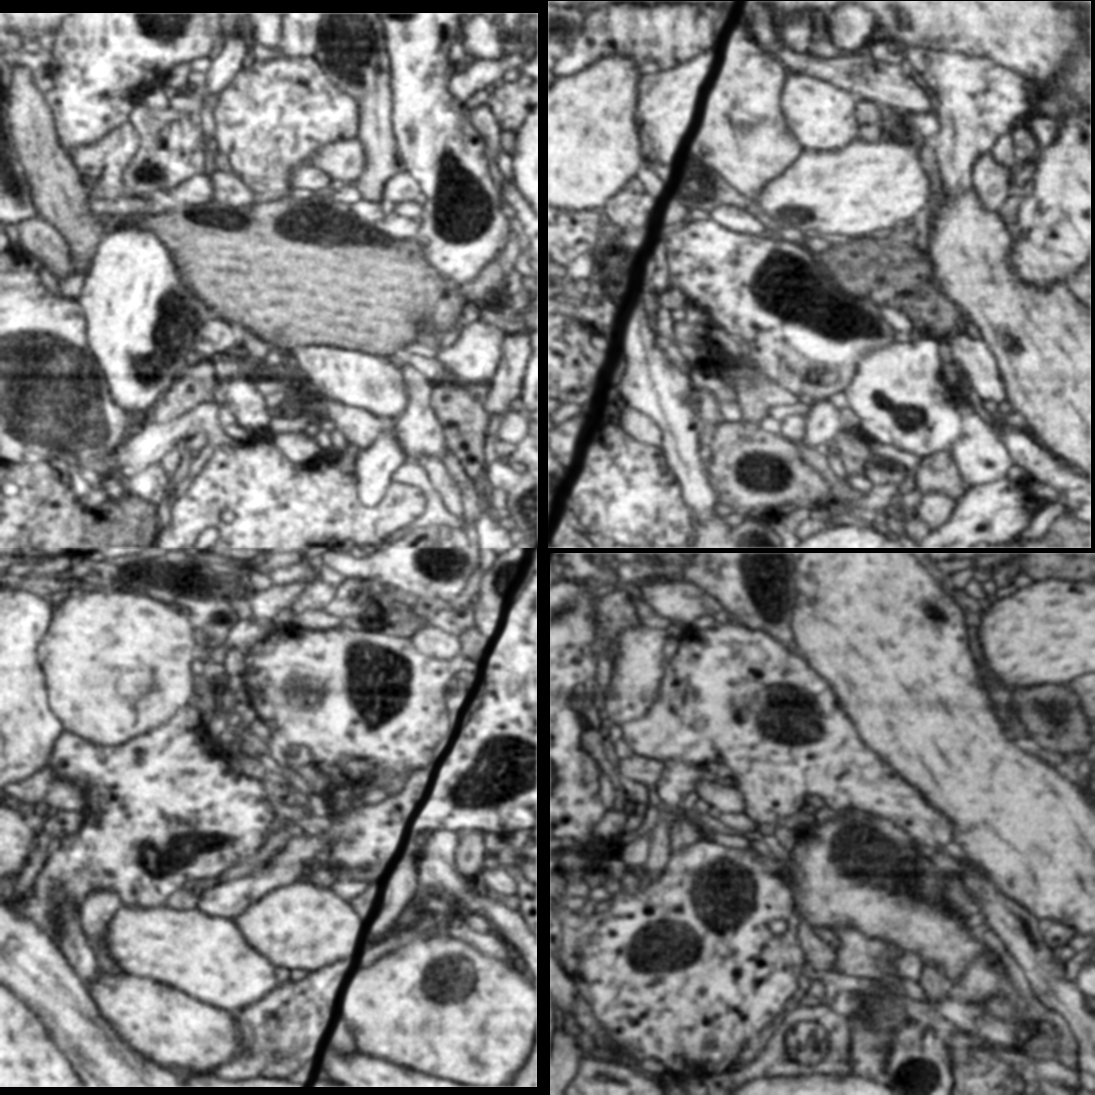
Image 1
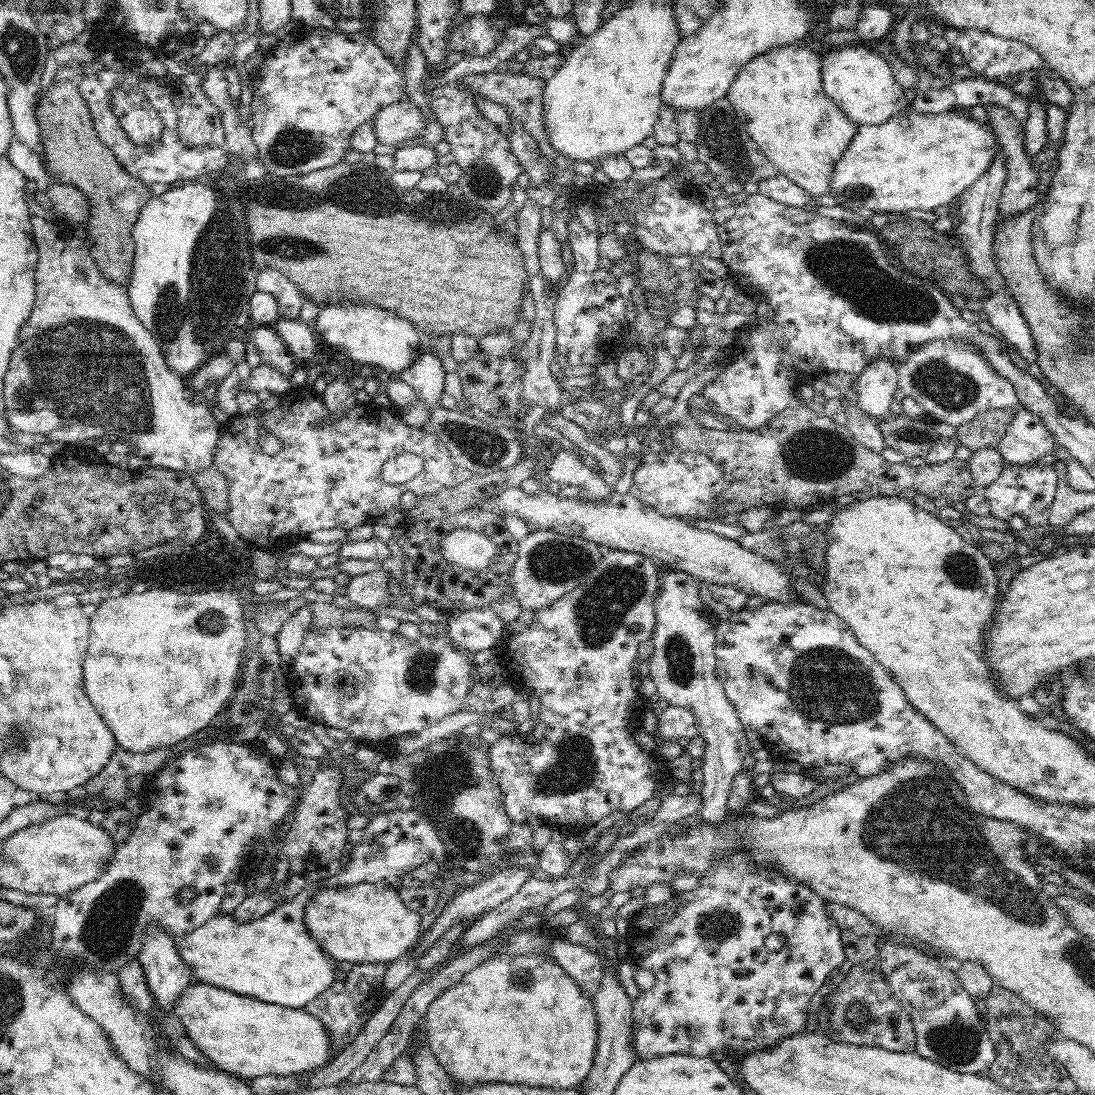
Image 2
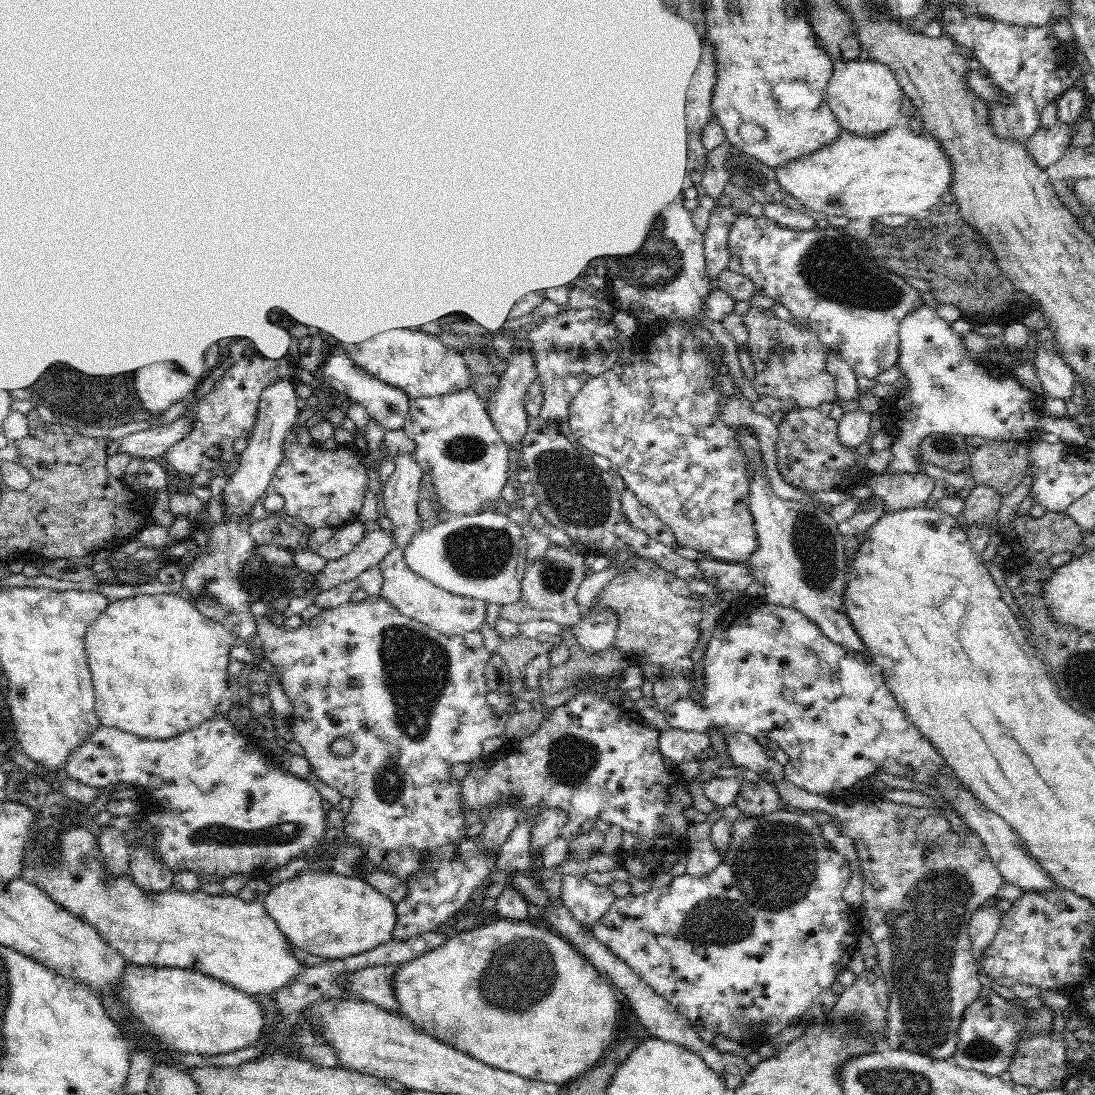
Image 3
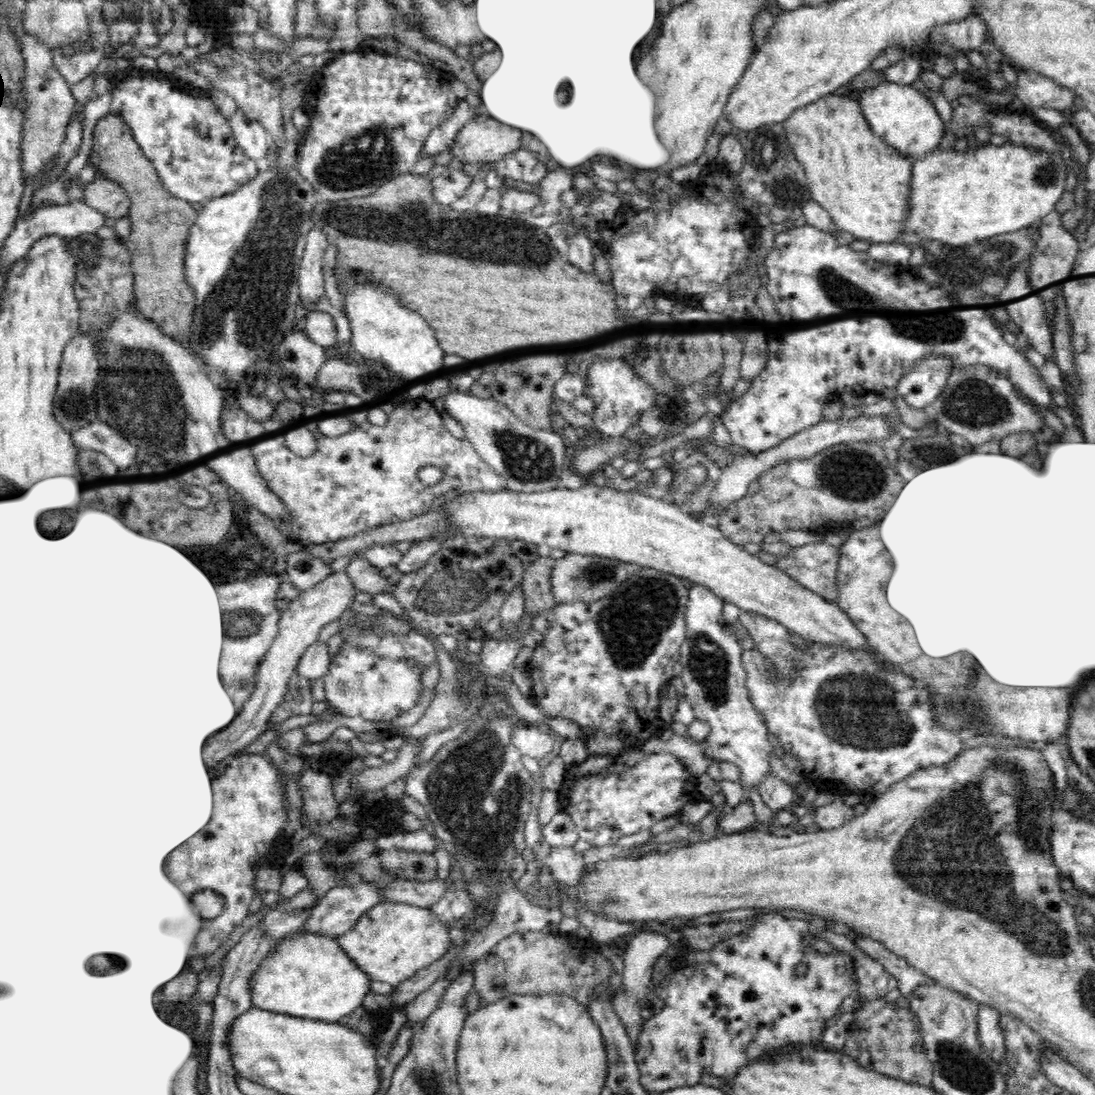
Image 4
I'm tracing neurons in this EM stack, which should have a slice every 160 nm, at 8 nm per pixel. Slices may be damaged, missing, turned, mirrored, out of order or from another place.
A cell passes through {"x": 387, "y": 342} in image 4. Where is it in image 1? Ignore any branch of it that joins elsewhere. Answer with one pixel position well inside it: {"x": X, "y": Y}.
{"x": 365, "y": 380}

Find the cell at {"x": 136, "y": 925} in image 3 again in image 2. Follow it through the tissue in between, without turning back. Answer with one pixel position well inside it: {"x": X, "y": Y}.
{"x": 274, "y": 959}

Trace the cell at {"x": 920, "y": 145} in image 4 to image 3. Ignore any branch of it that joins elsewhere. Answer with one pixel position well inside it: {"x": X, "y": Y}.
{"x": 864, "y": 95}

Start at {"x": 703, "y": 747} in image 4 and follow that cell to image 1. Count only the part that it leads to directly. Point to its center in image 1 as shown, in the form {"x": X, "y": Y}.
{"x": 734, "y": 697}

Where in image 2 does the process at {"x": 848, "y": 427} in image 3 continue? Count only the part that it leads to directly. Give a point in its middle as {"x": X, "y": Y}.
{"x": 876, "y": 384}

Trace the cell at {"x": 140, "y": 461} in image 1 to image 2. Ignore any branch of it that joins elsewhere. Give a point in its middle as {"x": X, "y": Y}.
{"x": 264, "y": 378}

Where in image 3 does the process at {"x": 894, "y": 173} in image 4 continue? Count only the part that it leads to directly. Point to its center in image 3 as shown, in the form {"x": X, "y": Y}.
{"x": 758, "y": 32}

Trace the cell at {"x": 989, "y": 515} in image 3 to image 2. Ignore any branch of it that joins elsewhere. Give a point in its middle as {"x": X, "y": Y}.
{"x": 987, "y": 464}

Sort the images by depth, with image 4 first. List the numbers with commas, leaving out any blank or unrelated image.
4, 2, 1, 3

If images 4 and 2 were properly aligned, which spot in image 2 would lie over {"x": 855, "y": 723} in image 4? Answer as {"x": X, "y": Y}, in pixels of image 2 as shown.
{"x": 826, "y": 697}

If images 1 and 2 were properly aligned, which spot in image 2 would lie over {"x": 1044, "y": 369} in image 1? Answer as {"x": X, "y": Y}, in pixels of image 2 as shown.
{"x": 1088, "y": 342}

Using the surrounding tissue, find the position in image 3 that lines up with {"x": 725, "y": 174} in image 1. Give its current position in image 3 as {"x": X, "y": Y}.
{"x": 775, "y": 158}

